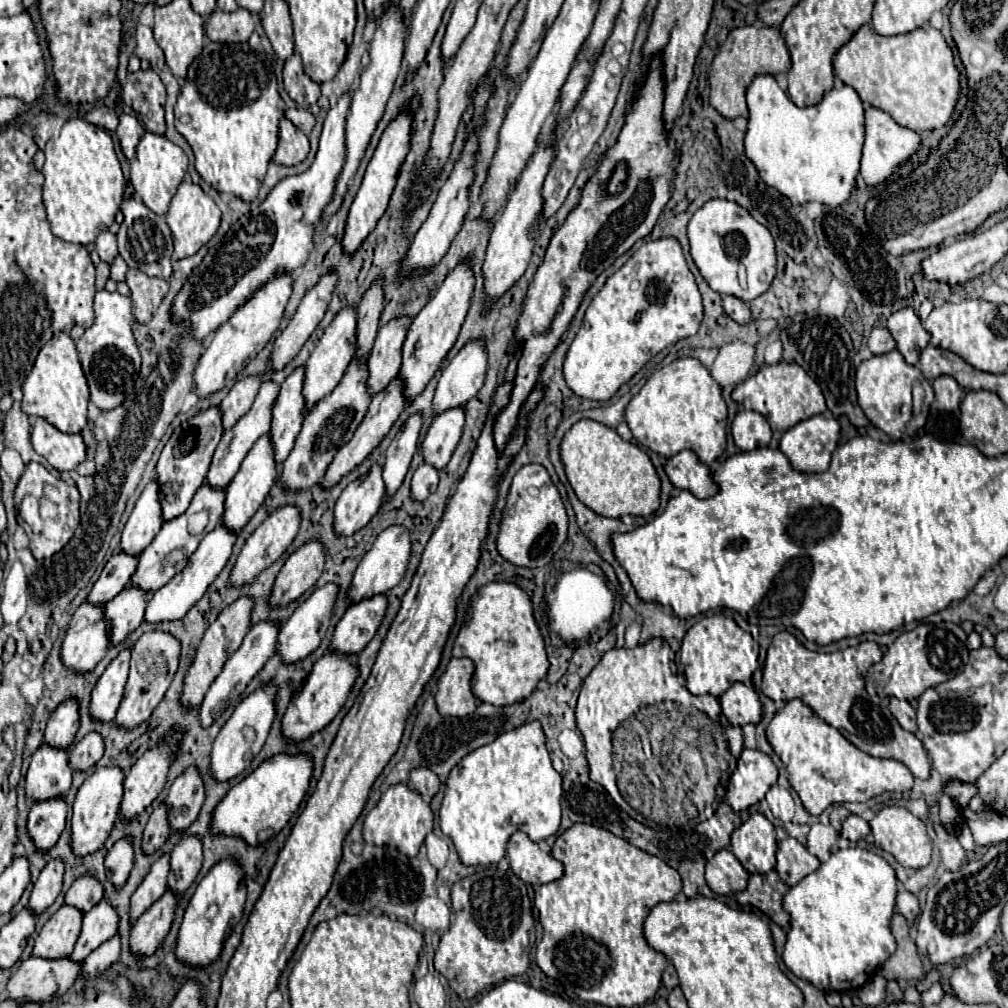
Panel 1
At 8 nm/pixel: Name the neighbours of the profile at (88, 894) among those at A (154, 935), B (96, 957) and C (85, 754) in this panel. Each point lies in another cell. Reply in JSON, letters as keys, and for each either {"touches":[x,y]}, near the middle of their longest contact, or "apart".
{"A":"apart","B":"apart","C":"apart"}

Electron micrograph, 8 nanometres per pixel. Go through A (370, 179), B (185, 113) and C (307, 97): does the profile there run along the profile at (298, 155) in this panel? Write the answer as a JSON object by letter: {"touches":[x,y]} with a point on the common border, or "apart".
{"A":"apart","B":{"touches":[278,136]},"C":"apart"}

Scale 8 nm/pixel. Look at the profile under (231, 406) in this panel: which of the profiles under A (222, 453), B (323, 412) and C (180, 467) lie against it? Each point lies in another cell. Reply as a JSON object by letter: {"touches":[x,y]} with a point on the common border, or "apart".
{"A":{"touches":[249,407]},"B":"apart","C":{"touches":[222,417]}}

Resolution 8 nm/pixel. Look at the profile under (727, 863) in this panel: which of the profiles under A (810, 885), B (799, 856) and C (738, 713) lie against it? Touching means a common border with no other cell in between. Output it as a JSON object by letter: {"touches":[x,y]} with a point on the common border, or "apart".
{"A":"apart","B":"apart","C":"apart"}

